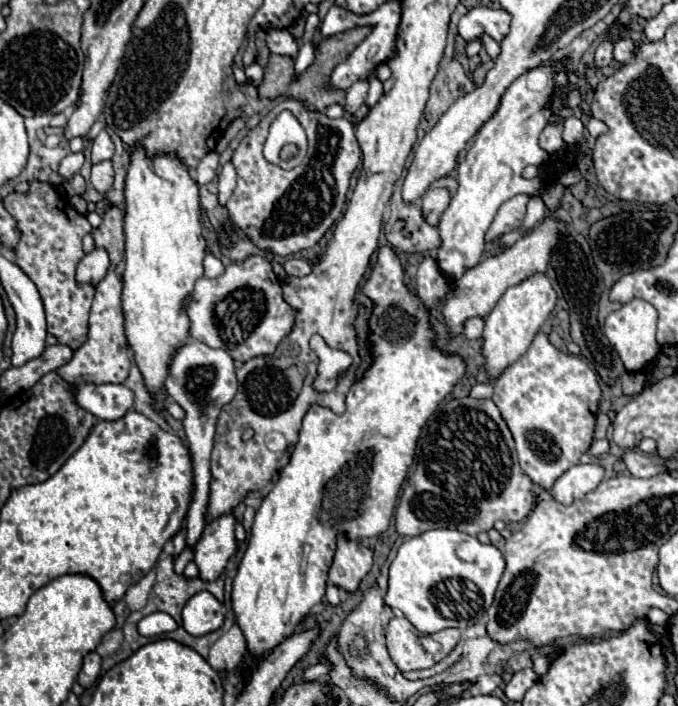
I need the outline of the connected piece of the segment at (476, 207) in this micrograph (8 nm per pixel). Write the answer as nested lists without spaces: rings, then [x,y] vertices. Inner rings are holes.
[[[538,66],[516,78],[502,94],[500,104],[492,114],[492,118],[486,120],[478,130],[476,140],[468,150],[464,162],[458,164],[458,192],[456,196],[452,196],[450,206],[446,208],[438,224],[442,244],[438,248],[436,262],[440,272],[450,282],[456,282],[480,262],[486,246],[484,234],[494,222],[500,204],[504,204],[516,194],[540,196],[544,182],[540,178],[524,180],[522,170],[528,164],[540,166],[548,158],[548,154],[538,146],[538,134],[548,124],[552,112],[550,110],[544,112],[540,104],[544,104],[544,96],[548,96],[548,92],[554,94],[554,88],[564,86],[566,82],[568,80],[564,68],[560,70],[544,66]]]

